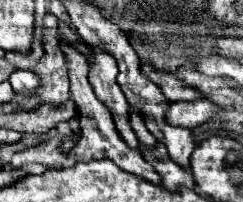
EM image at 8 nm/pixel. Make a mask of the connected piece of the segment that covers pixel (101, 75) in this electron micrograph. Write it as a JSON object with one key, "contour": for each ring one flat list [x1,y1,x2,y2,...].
{"contour":[[93,48,93,66,89,72,89,82,97,94,97,98,113,112,113,120,117,124,117,130,121,132,121,138,135,148,137,146,137,134,131,128,131,116,129,116,129,104,125,100,125,94,121,92,117,84,119,73,115,58,105,54,102,50]]}

